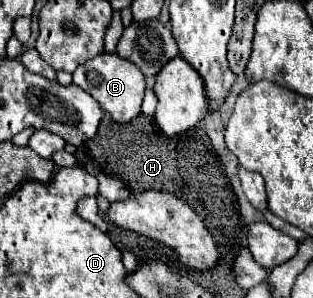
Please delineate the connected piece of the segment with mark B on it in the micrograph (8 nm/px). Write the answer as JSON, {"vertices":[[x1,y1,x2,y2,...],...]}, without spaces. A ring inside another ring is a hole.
{"vertices":[[101,53,95,59,79,65,73,73,73,83,83,91,87,91,101,105,101,109,107,111,111,119,117,123,127,123,141,111,145,77,143,73,139,73,139,69,135,69,135,65,129,65,129,61,123,61,115,53]]}

